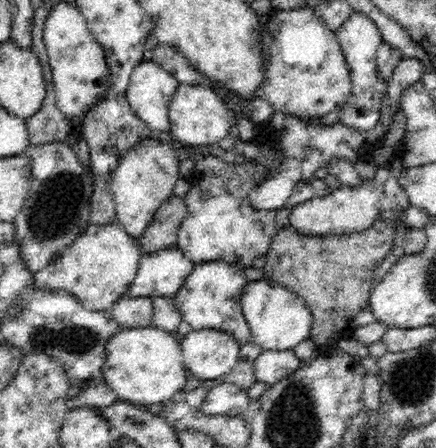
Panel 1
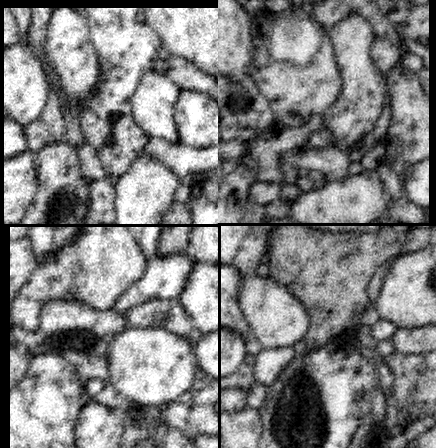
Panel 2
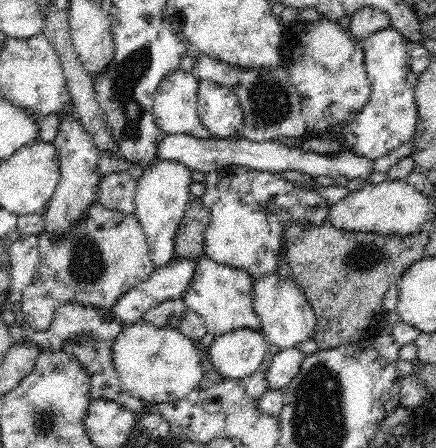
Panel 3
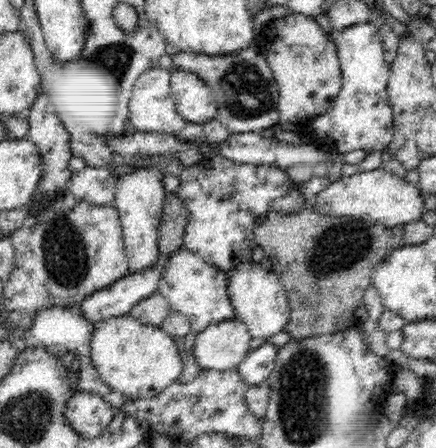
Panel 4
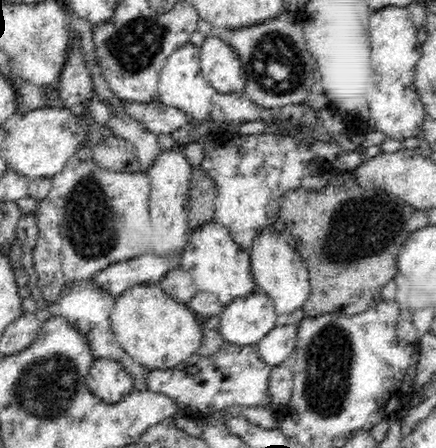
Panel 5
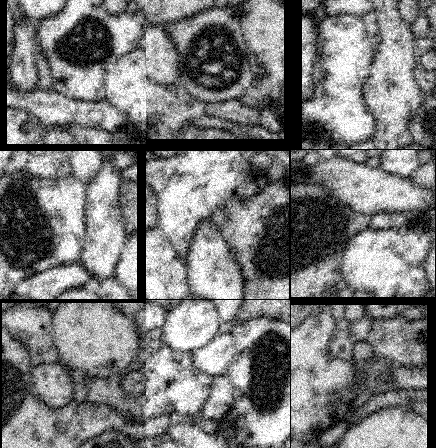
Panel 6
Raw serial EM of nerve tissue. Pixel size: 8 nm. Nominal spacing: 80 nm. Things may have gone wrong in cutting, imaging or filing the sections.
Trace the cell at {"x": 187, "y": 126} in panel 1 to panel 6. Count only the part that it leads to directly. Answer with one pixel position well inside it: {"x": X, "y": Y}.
{"x": 157, "y": 54}

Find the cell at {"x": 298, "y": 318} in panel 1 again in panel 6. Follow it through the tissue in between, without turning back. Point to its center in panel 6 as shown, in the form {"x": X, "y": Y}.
{"x": 212, "y": 275}

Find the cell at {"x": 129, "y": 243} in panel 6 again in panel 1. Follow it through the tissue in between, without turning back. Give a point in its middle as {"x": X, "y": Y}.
{"x": 210, "y": 298}

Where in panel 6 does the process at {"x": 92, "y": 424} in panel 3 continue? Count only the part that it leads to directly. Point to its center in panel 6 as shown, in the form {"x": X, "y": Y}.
{"x": 52, "y": 384}

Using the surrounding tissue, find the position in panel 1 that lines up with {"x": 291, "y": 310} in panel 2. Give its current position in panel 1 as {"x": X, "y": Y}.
{"x": 288, "y": 309}

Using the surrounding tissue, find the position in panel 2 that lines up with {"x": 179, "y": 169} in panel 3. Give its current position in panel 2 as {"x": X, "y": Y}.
{"x": 160, "y": 173}

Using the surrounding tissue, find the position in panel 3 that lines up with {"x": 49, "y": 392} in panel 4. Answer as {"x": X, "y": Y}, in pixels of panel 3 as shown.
{"x": 67, "y": 393}

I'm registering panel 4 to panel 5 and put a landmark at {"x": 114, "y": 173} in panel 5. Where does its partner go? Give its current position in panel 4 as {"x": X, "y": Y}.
{"x": 86, "y": 200}

